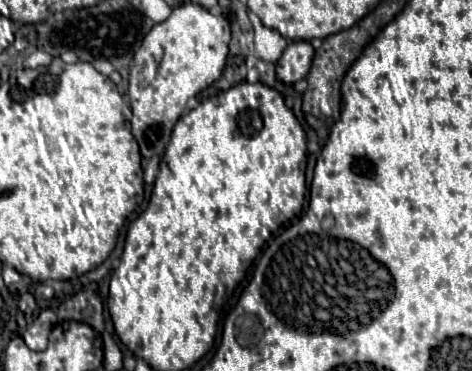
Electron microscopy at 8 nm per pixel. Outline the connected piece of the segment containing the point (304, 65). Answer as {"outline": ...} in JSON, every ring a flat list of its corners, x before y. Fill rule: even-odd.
{"outline":[[290,41,286,53,276,63,276,75,280,81,292,85,304,79,310,71,314,57,314,47,308,41]]}

